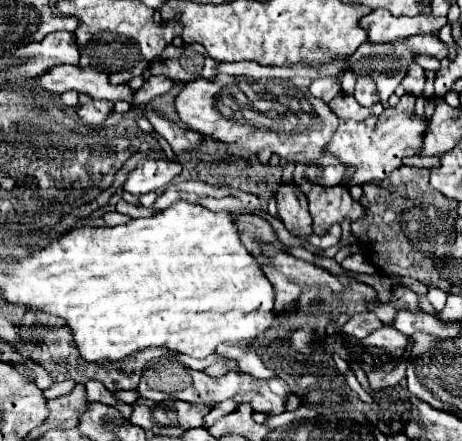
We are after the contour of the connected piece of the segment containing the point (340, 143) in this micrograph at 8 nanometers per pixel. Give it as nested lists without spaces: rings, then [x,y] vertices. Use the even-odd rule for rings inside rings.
[[[395,111],[385,123],[379,127],[367,127],[365,123],[357,121],[341,121],[339,129],[335,131],[331,143],[325,147],[327,151],[335,153],[347,167],[355,167],[353,179],[345,181],[347,187],[363,185],[369,181],[383,181],[391,171],[401,167],[401,159],[407,155],[415,155],[423,149],[423,137],[427,133],[429,117],[417,115],[415,111]]]

